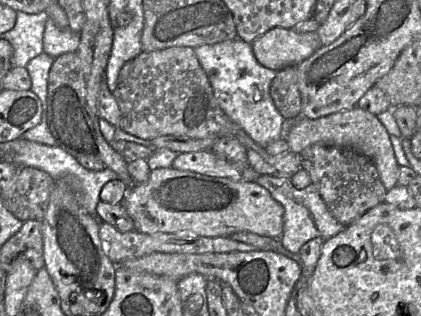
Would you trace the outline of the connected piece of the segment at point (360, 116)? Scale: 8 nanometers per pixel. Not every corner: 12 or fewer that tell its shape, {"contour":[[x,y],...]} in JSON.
{"contour":[[359,107],[302,117],[289,150],[314,144],[352,149],[373,161],[386,191],[399,165],[388,131]]}

